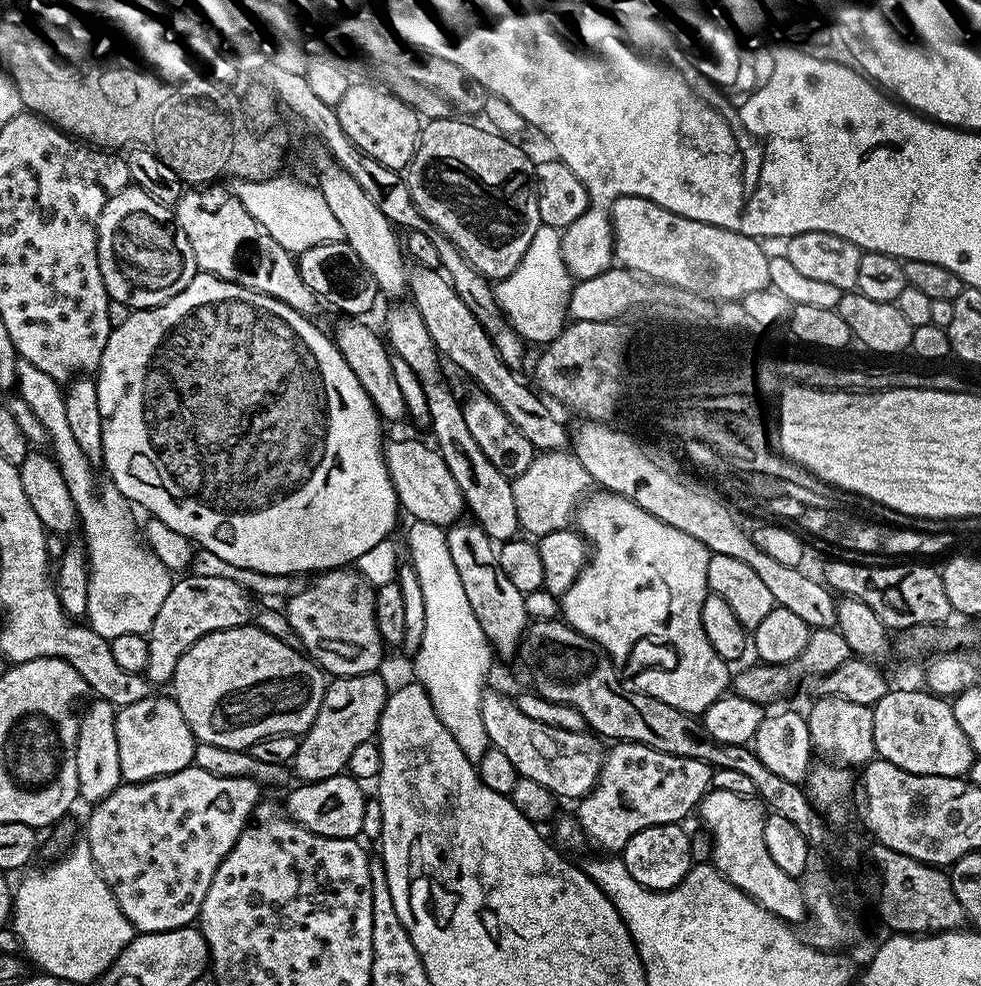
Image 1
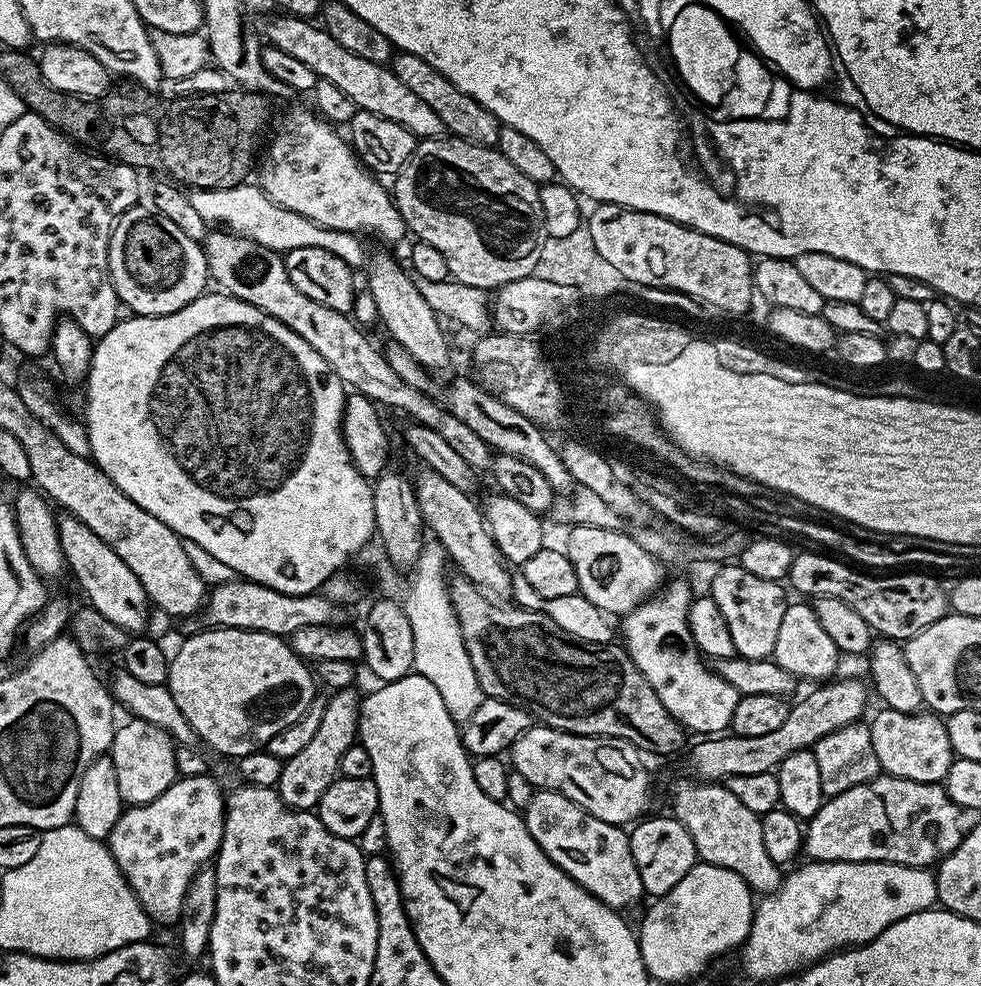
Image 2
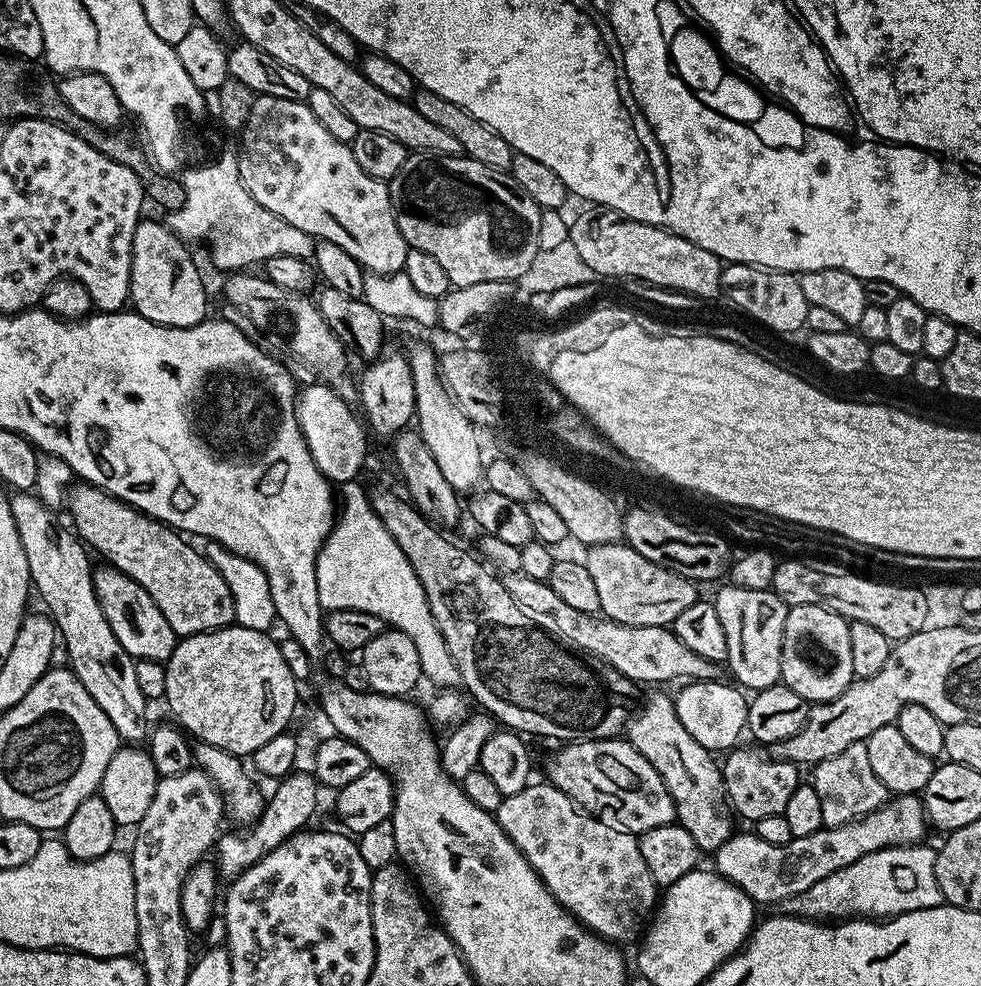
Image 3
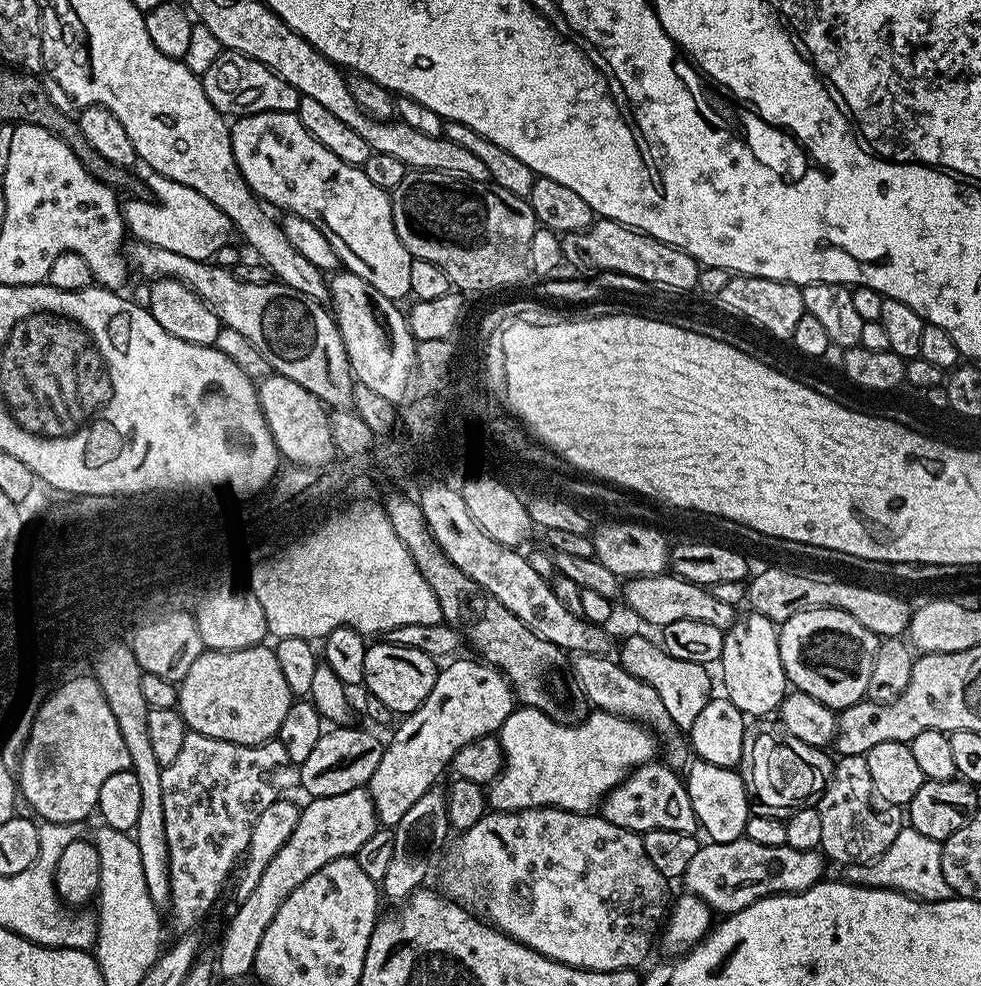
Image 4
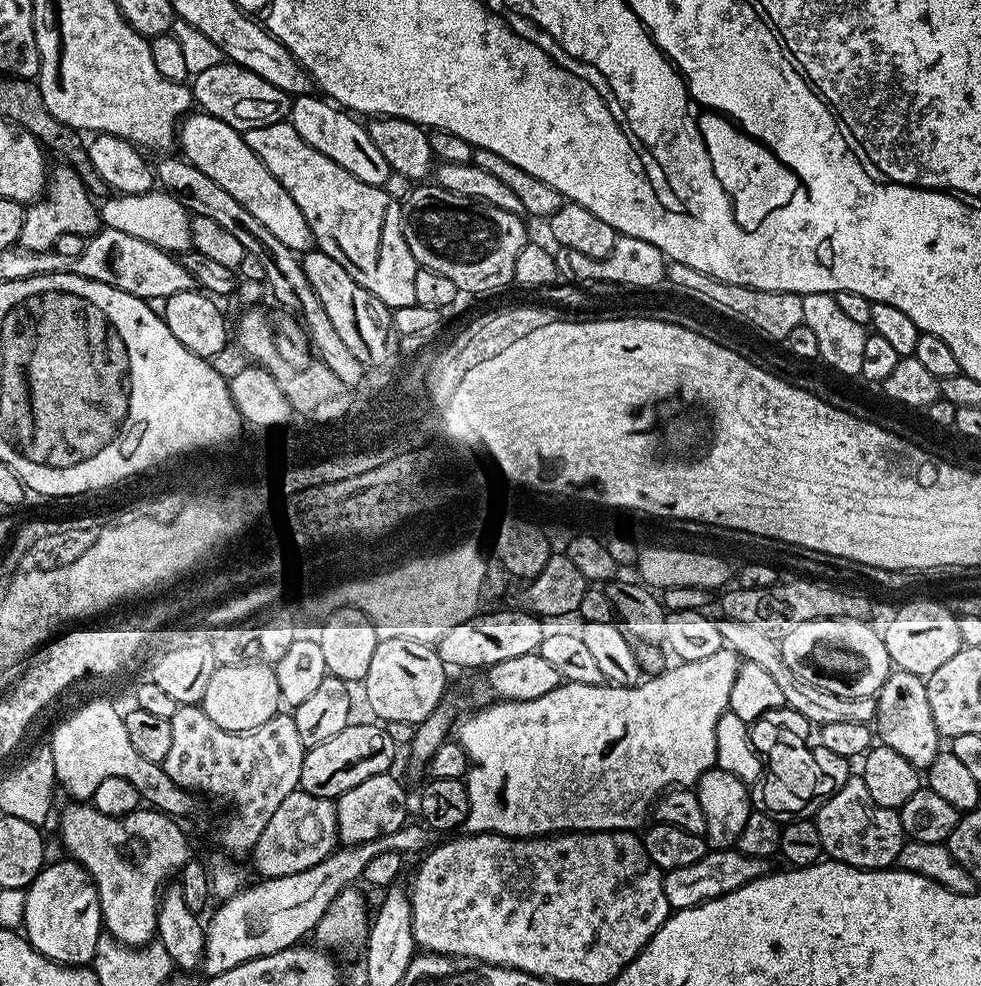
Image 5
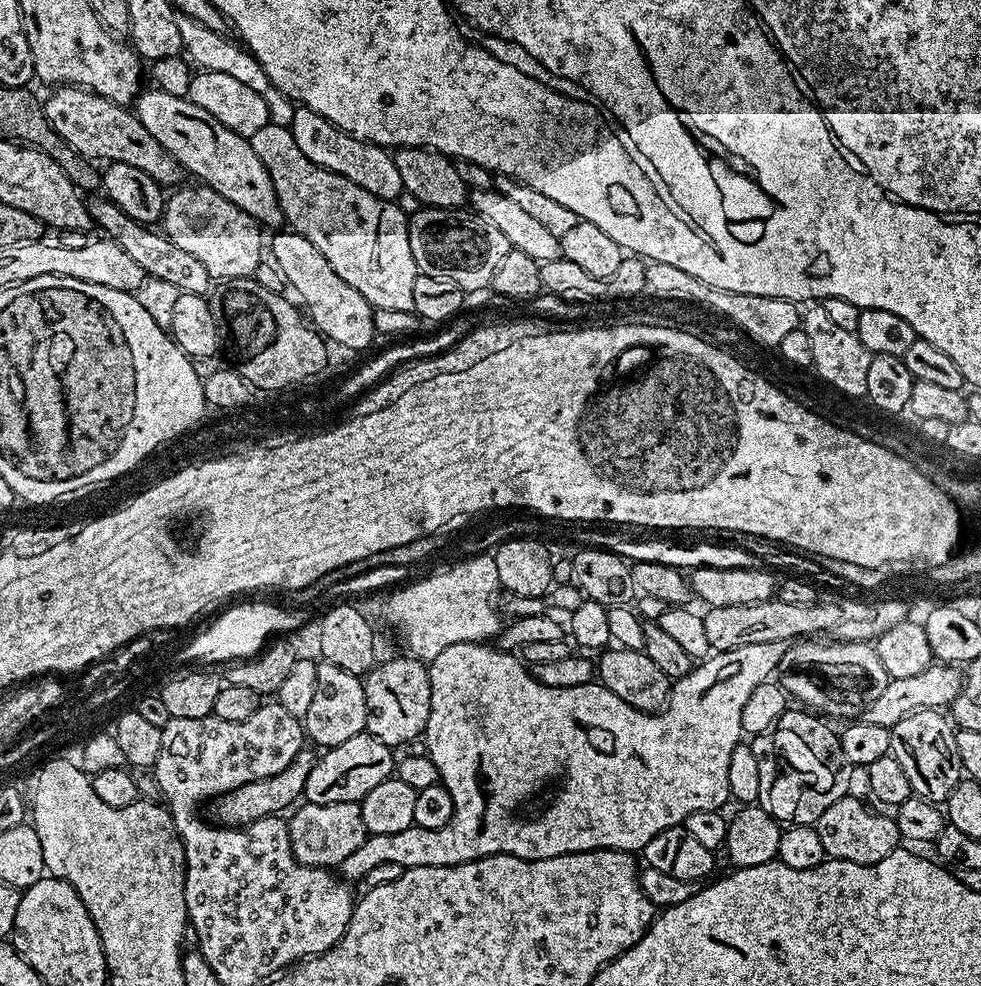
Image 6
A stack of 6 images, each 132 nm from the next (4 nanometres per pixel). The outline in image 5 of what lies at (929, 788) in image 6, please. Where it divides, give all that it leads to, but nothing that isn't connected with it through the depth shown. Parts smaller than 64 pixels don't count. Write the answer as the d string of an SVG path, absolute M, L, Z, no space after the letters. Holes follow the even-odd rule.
M896 668L876 693L876 719L874 732L885 748L902 754L917 770L926 770L942 748L940 731L934 726L930 698L925 677L910 674L910 670Z

